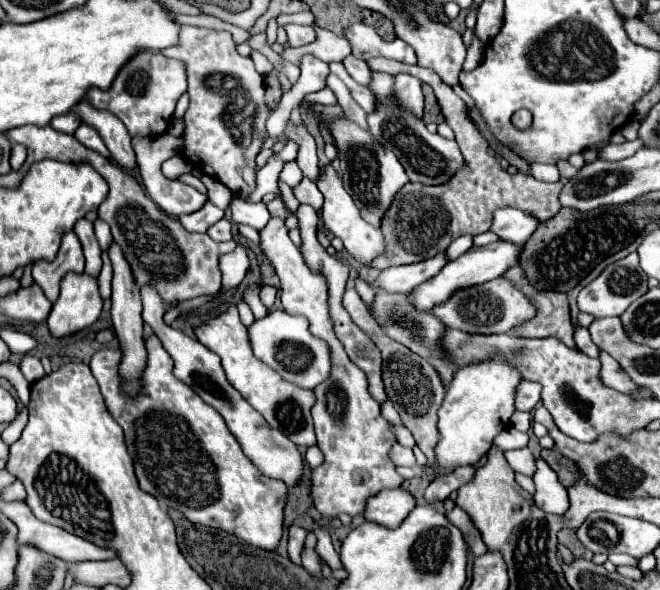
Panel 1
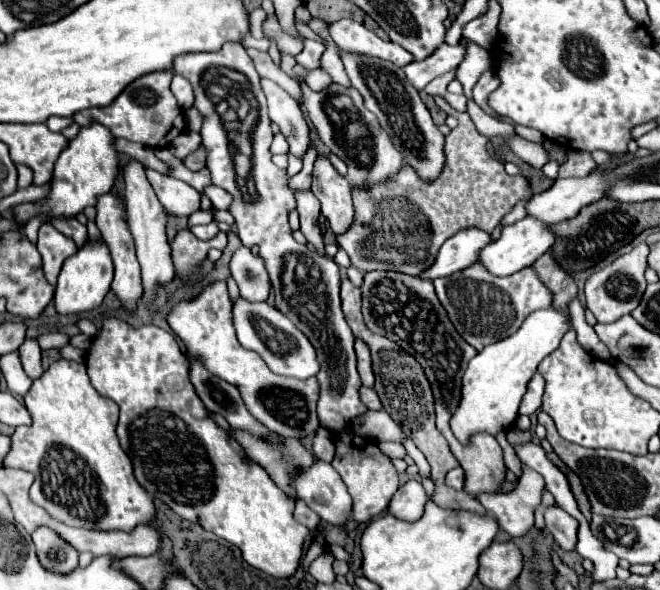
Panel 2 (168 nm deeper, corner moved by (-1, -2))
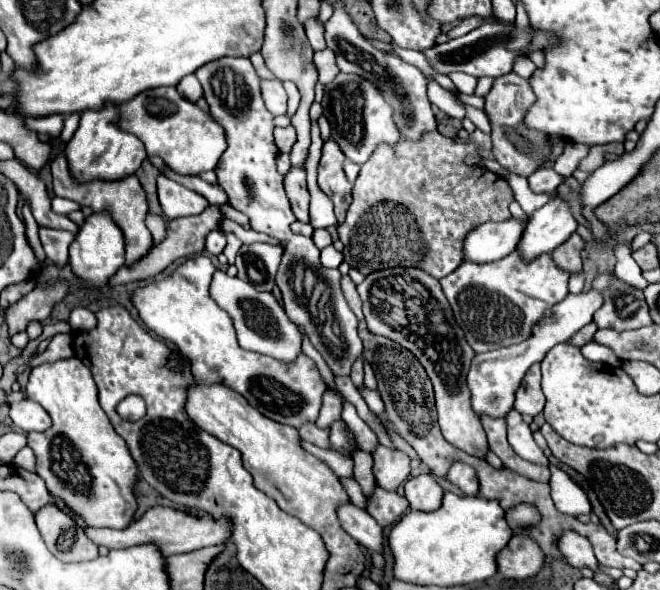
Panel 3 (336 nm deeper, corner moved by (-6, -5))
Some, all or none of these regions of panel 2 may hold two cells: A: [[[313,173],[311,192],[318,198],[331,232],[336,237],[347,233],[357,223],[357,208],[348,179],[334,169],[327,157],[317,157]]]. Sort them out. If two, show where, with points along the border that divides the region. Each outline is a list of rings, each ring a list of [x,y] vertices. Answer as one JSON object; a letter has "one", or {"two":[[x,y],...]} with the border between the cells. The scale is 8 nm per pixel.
{"A":"one"}

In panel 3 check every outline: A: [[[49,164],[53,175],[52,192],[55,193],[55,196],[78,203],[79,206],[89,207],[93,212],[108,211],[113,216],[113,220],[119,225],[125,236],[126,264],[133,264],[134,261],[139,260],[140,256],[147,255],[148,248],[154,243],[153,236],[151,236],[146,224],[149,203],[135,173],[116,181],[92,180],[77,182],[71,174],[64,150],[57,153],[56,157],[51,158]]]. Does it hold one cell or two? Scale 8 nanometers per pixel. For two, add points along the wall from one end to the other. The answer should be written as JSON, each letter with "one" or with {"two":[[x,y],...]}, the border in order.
{"A":"one"}

